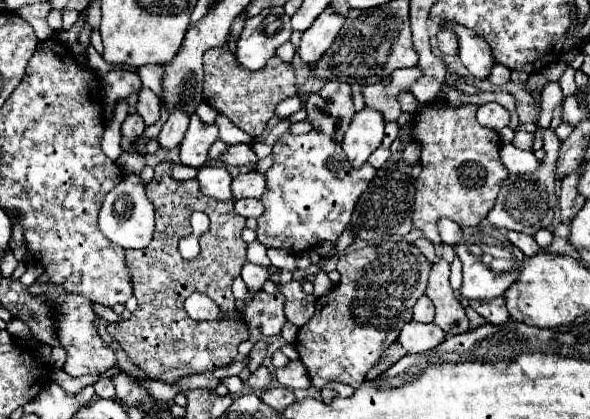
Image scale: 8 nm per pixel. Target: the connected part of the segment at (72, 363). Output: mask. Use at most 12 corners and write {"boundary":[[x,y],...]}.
{"boundary":[[50,283],[28,287],[46,295],[58,339],[62,369],[80,377],[116,365],[96,331],[92,301]]}

